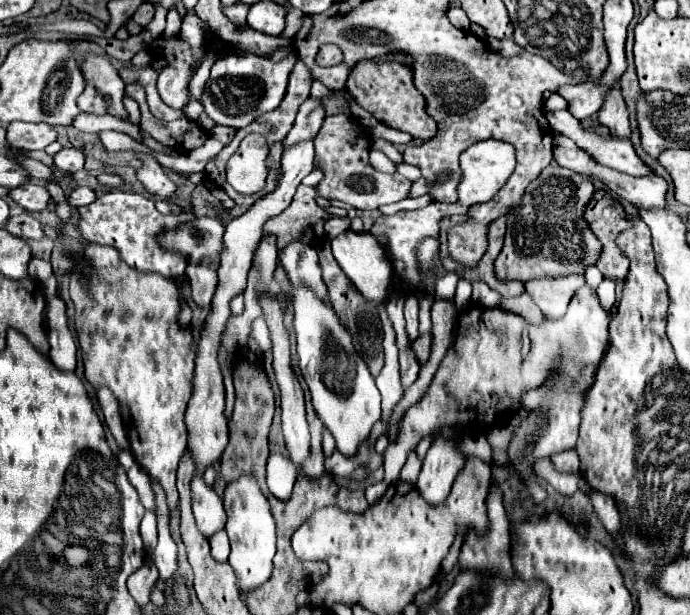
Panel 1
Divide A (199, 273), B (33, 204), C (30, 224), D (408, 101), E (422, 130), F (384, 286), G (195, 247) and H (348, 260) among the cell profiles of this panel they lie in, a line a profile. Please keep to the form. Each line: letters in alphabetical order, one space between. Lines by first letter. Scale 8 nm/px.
A
B
C
D E
F H
G

